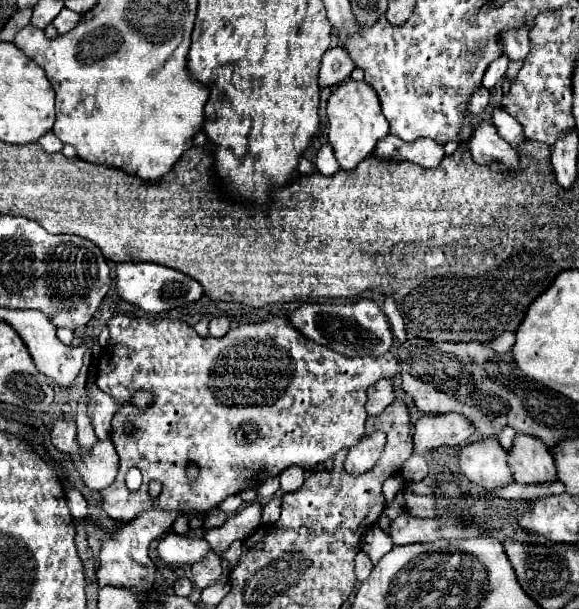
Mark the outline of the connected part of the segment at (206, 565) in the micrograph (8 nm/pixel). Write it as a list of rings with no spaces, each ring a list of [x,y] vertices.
[[[209,553],[203,561],[191,565],[191,581],[195,589],[205,589],[221,577],[221,557],[217,553]]]

